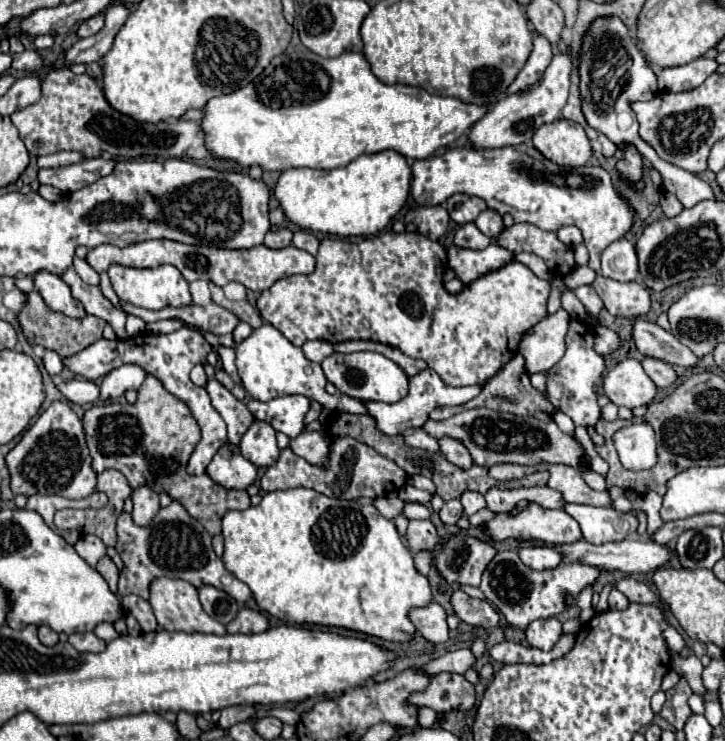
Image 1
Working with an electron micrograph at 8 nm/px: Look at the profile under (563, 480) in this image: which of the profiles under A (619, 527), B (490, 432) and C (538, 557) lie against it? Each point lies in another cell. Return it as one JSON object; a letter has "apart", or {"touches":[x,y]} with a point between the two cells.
{"A":{"touches":[589,504]},"B":{"touches":[560,463]},"C":"apart"}

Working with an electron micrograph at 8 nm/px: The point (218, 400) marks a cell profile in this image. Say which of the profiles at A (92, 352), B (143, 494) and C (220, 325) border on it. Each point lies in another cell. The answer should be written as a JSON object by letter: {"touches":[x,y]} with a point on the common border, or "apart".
{"A":{"touches":[217,412]},"B":"apart","C":"apart"}

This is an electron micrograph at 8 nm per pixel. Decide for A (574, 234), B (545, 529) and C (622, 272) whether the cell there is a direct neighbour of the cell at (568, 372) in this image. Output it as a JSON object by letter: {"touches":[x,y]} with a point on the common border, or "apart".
{"A":"apart","B":"apart","C":"apart"}

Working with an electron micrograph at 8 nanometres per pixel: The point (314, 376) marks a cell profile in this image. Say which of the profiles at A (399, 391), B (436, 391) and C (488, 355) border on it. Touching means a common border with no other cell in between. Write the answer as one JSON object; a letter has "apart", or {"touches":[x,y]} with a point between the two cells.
{"A":{"touches":[350,396]},"B":{"touches":[364,407]},"C":{"touches":[281,333]}}

